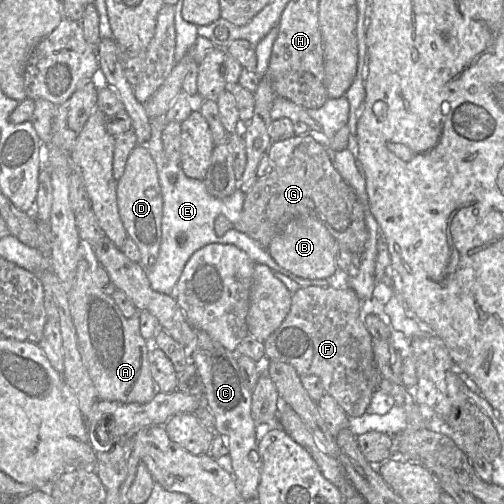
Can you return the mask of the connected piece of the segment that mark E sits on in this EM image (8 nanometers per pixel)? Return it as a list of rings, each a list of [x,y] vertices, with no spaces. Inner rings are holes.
[[[151,118],[151,137],[146,143],[141,143],[139,145],[145,145],[153,158],[158,172],[159,184],[163,197],[163,216],[162,216],[162,235],[161,235],[161,245],[159,250],[159,255],[156,260],[156,263],[152,266],[152,271],[148,274],[148,279],[150,281],[151,287],[154,291],[166,294],[166,295],[174,295],[177,282],[183,272],[183,269],[188,262],[189,258],[192,256],[194,252],[198,249],[204,247],[205,245],[211,243],[220,243],[220,244],[232,244],[243,250],[248,254],[251,260],[257,264],[264,264],[268,266],[275,272],[282,273],[288,276],[290,279],[298,283],[301,288],[310,287],[310,286],[320,286],[320,287],[331,287],[331,288],[345,288],[347,286],[347,281],[342,279],[341,277],[347,277],[347,274],[341,274],[337,272],[334,276],[326,278],[326,279],[305,279],[299,276],[296,276],[289,270],[282,268],[279,266],[275,260],[270,256],[267,249],[264,249],[258,242],[249,237],[248,235],[238,231],[234,227],[229,229],[225,234],[219,236],[215,231],[215,222],[220,217],[224,217],[228,219],[232,224],[235,224],[242,212],[243,204],[245,200],[246,193],[238,187],[235,192],[226,197],[226,198],[215,198],[209,194],[205,182],[203,180],[197,180],[193,178],[189,178],[183,172],[179,163],[173,163],[166,158],[163,143],[162,143],[162,128],[164,124],[163,118]]]

